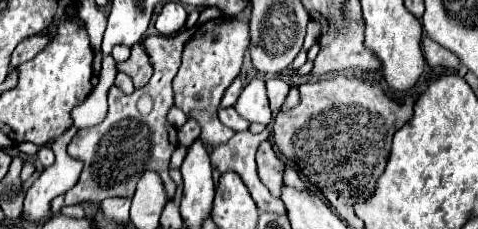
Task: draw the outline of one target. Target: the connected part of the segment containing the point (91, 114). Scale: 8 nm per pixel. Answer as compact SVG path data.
M109 54L103 56L103 68L97 86L91 90L85 102L75 106L75 110L71 112L75 128L87 128L103 120L103 114L107 114L107 92L115 82L115 74L117 74L115 60Z

